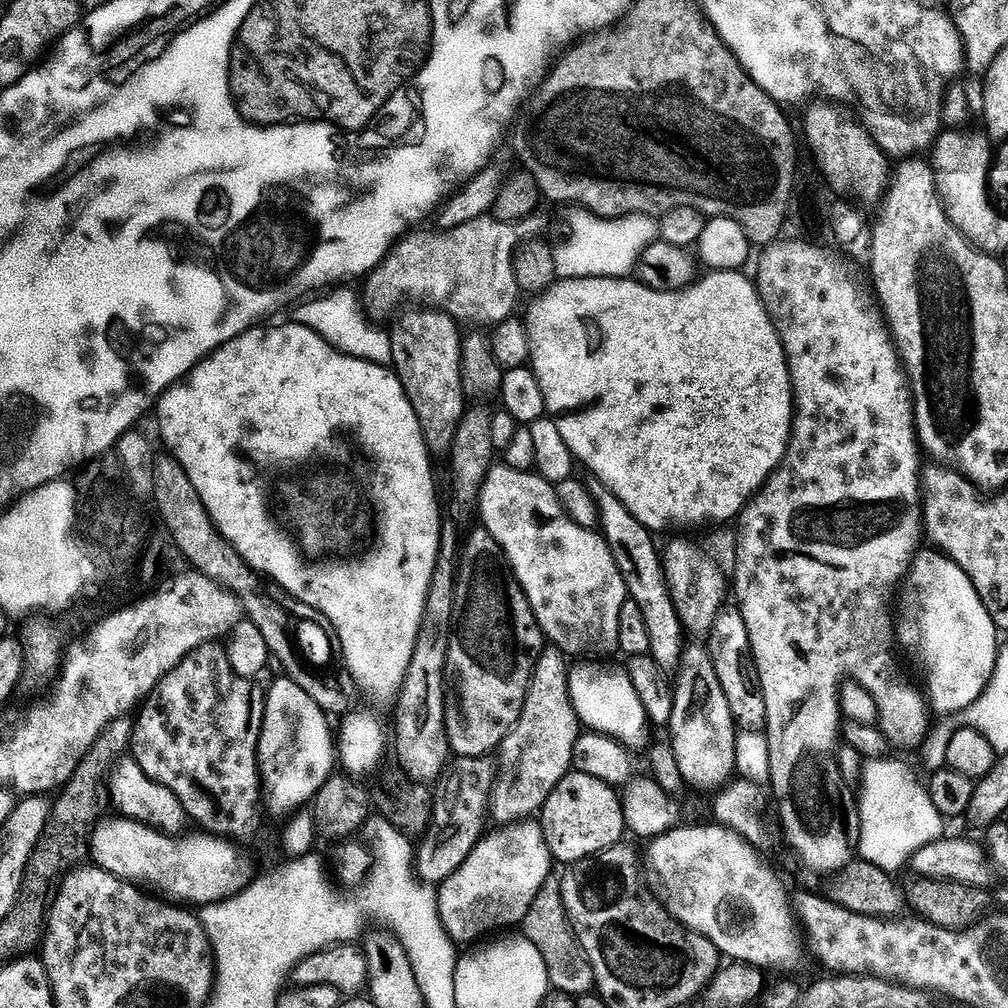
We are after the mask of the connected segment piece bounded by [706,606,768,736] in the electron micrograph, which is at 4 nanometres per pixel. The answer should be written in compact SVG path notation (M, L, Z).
M728 606L716 617L716 625L706 640L706 647L712 656L714 670L722 684L722 691L726 694L726 702L730 706L730 714L741 733L749 732L756 736L768 727L766 718L766 702L760 689L760 682L756 678L756 669L752 658L750 634L744 625L744 619L739 607Z

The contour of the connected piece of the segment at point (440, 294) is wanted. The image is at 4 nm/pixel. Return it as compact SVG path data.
M485 214L480 219L468 221L457 228L435 230L436 232L416 232L405 235L385 256L377 268L367 277L364 300L378 309L386 309L396 296L420 296L429 309L439 310L453 320L464 324L490 324L497 326L509 319L516 308L518 289L512 270L512 258L521 243L517 229L503 224Z

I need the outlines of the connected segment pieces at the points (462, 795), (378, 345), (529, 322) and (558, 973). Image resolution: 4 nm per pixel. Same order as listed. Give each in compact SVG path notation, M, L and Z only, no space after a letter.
M479 756L470 758L461 757L456 763L458 776L458 790L452 804L450 814L450 828L448 837L438 843L428 842L426 838L421 839L416 846L415 863L417 874L426 883L441 884L448 880L450 874L456 873L473 852L474 846L486 834L489 816L492 807L492 792L498 778L499 763L492 760L493 757Z
M347 288L335 289L331 298L322 300L310 300L301 303L294 316L293 321L304 325L306 328L314 330L322 337L335 351L342 352L344 355L352 356L356 359L363 359L368 363L381 366L391 365L393 356L393 337L386 335L372 325L364 315L359 297L358 300L354 293L346 290Z
M713 272L687 290L658 292L639 279L588 276L585 280L557 279L551 287L533 295L528 309L522 315L525 333L528 335L530 367L542 388L544 406L549 417L555 418L558 434L566 446L570 446L573 461L585 464L601 485L613 492L624 503L626 510L652 534L664 532L668 527L692 528L707 520L735 521L744 505L760 491L760 487L772 476L772 472L788 453L788 441L792 438L794 401L792 380L784 348L772 318L760 301L760 293L751 279L739 272Z
M555 883L545 884L538 898L534 898L534 906L530 906L522 925L522 934L534 942L534 946L538 946L538 954L542 954L542 962L546 962L548 983L556 992L565 992L567 996L575 998L587 996L596 988L594 970L568 925L560 890Z

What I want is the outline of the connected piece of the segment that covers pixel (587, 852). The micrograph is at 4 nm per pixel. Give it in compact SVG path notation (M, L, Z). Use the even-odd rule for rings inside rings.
M572 770L558 782L557 788L550 794L538 816L542 826L546 846L550 850L553 861L561 865L577 864L580 860L590 860L599 857L600 853L610 850L614 845L625 839L624 805L622 796L613 785L602 782L598 778L590 778L590 774L582 774Z

